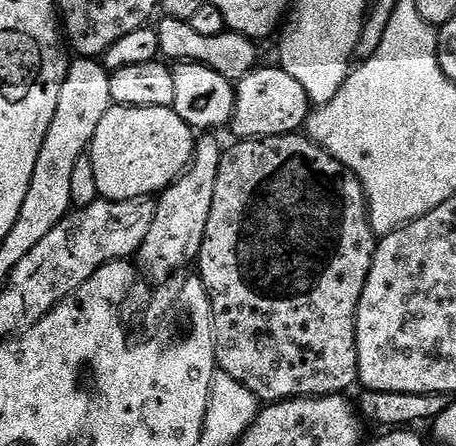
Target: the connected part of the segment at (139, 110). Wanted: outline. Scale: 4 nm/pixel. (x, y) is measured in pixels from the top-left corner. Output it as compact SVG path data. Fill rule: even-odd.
M112 104L111 109L105 111L101 123L97 123L97 135L93 135L89 150L100 198L104 201L128 201L162 193L191 166L191 160L195 157L196 140L196 130L187 126L185 119L181 119L174 108Z

